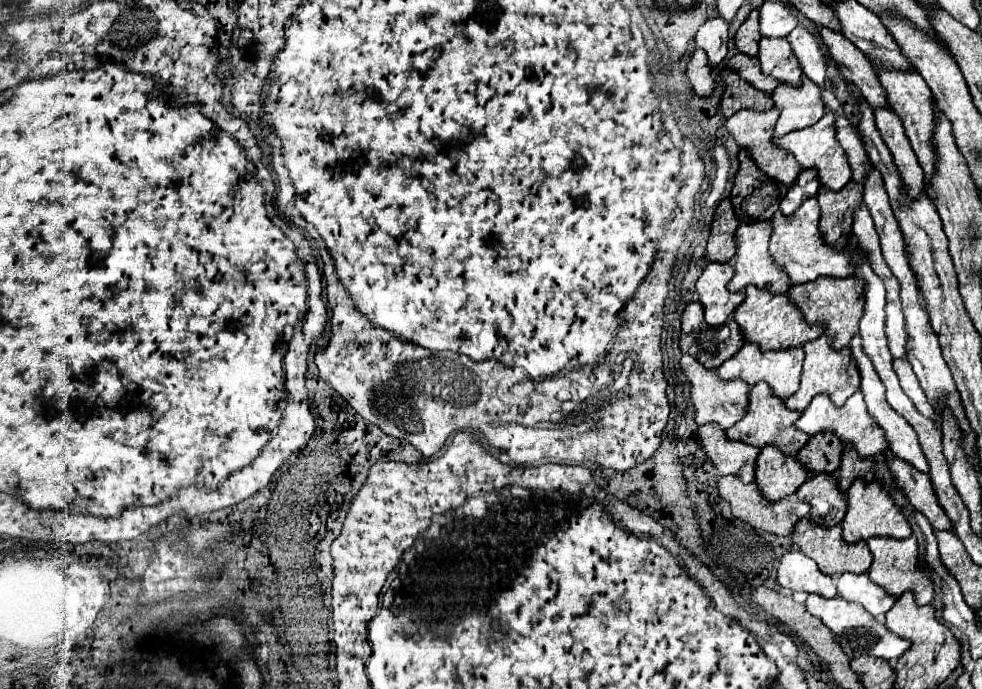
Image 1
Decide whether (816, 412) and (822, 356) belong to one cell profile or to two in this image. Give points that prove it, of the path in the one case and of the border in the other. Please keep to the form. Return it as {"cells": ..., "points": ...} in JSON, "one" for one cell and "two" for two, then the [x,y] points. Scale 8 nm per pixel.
{"cells":"two","points":[[802,412],[810,405],[814,396],[821,393],[825,393],[836,406],[843,406],[846,400],[860,389]]}

